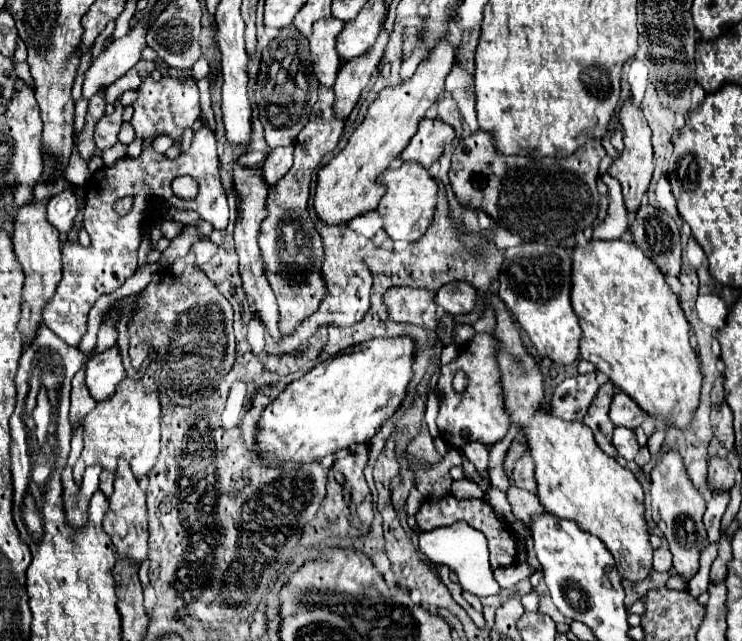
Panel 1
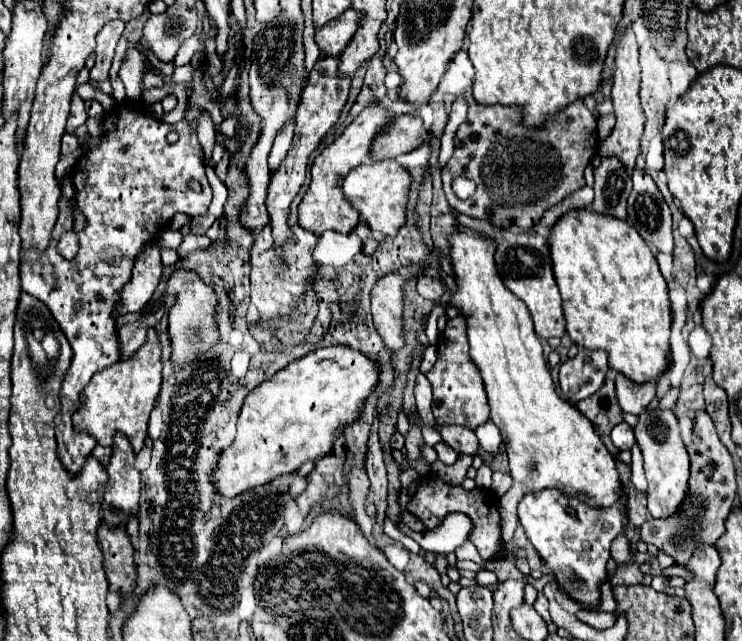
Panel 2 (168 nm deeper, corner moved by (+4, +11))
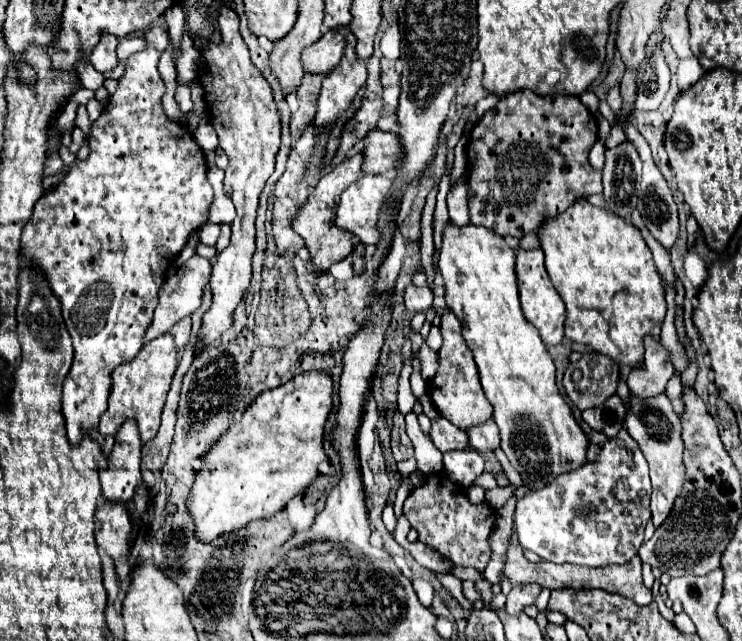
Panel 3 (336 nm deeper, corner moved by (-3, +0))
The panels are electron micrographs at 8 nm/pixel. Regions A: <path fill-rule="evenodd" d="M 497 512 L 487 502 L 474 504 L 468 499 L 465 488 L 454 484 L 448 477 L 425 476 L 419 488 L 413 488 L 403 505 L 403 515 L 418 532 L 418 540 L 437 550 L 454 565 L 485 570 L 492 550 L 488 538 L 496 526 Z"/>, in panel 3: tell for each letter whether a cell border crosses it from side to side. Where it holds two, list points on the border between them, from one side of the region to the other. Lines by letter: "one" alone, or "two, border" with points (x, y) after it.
A: one

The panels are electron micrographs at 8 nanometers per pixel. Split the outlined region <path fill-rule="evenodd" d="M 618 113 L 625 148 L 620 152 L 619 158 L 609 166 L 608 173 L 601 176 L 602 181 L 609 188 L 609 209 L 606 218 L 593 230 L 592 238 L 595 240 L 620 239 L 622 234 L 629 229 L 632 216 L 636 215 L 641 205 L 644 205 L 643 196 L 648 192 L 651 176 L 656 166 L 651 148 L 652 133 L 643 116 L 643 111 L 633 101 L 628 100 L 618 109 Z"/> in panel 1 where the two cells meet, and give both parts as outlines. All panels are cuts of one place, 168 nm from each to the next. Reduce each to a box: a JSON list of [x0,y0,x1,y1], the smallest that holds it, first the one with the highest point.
[[608,101,655,216],[592,173,632,241]]

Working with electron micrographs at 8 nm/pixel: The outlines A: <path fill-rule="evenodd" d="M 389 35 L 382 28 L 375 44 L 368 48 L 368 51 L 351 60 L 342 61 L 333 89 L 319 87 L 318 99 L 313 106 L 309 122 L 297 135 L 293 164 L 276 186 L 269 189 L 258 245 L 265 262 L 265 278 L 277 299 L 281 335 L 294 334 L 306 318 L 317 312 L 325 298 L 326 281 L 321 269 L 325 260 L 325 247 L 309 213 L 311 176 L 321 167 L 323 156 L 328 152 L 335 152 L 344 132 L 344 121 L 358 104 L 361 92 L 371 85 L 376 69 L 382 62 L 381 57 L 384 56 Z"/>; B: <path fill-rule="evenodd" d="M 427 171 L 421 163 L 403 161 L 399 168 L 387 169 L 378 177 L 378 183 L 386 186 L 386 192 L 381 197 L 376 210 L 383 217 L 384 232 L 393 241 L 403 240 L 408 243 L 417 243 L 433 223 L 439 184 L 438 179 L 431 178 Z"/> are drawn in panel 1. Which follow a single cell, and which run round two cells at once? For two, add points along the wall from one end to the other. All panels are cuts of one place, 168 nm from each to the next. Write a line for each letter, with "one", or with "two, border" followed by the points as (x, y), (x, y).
A: two, border (333, 89), (334, 100), (331, 108), (333, 113), (343, 121)
B: one

